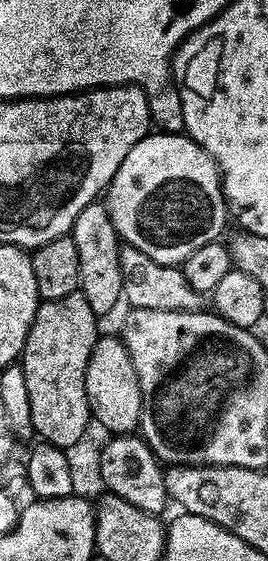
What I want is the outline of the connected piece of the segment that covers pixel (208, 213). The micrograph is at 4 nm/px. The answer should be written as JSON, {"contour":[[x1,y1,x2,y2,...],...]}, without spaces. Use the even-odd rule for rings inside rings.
{"contour":[[152,132,134,144,134,148,126,152,126,160,122,160,106,191,106,205,117,235,127,245,146,252,150,260,158,260,167,266,180,266,191,254,198,252,202,244,217,241,228,214,230,218,222,175,216,163,202,147,180,132]]}

